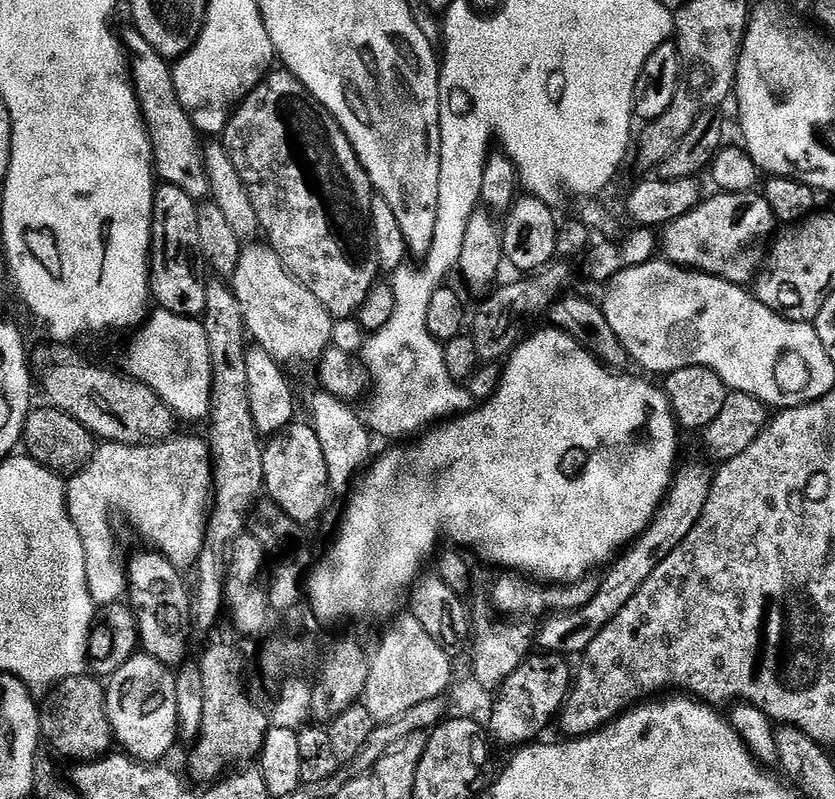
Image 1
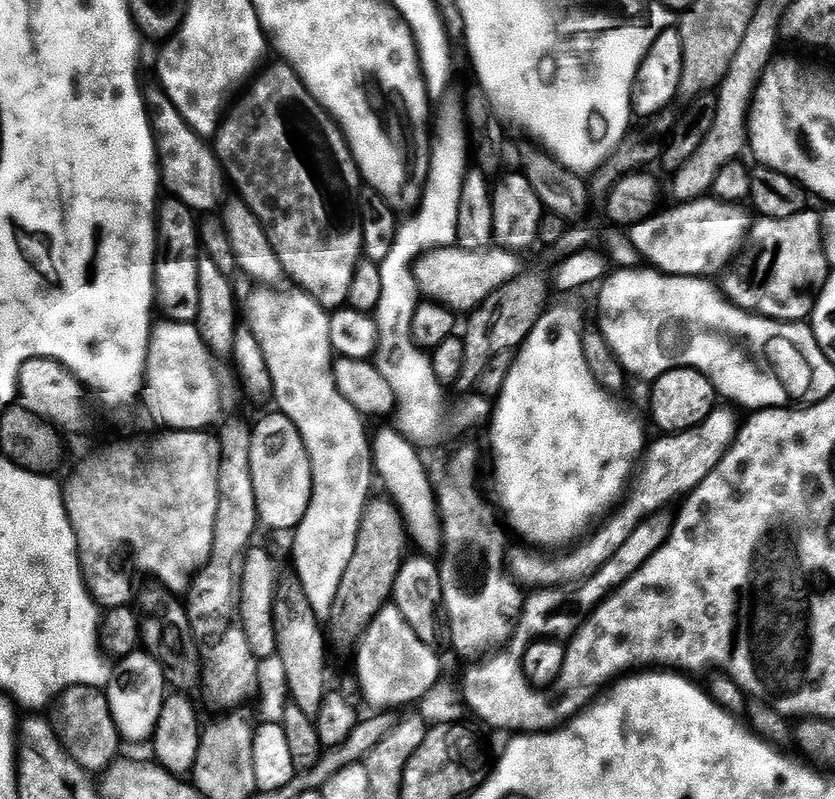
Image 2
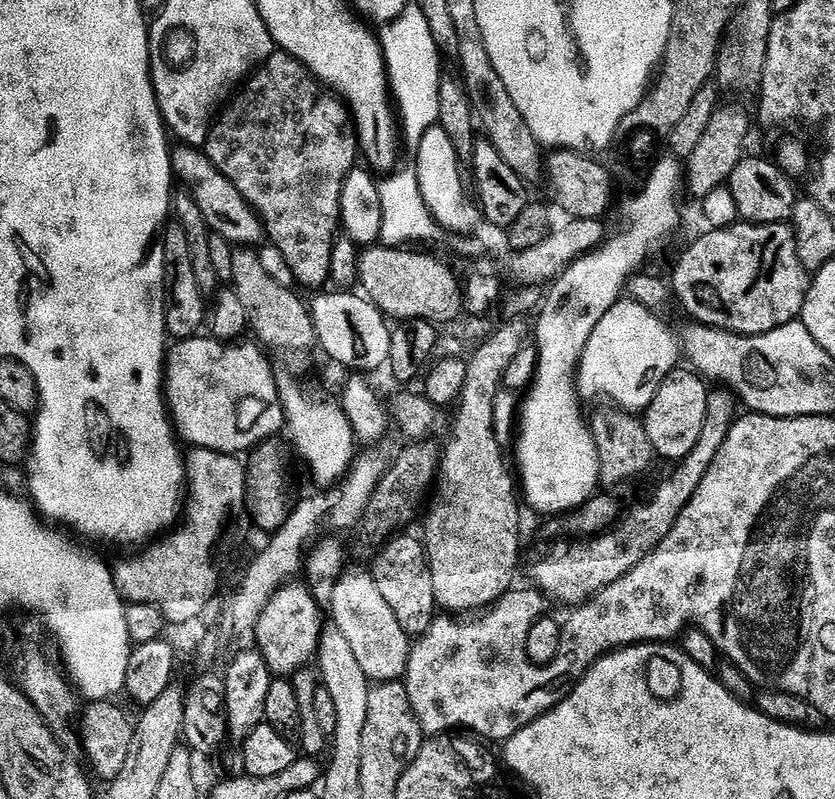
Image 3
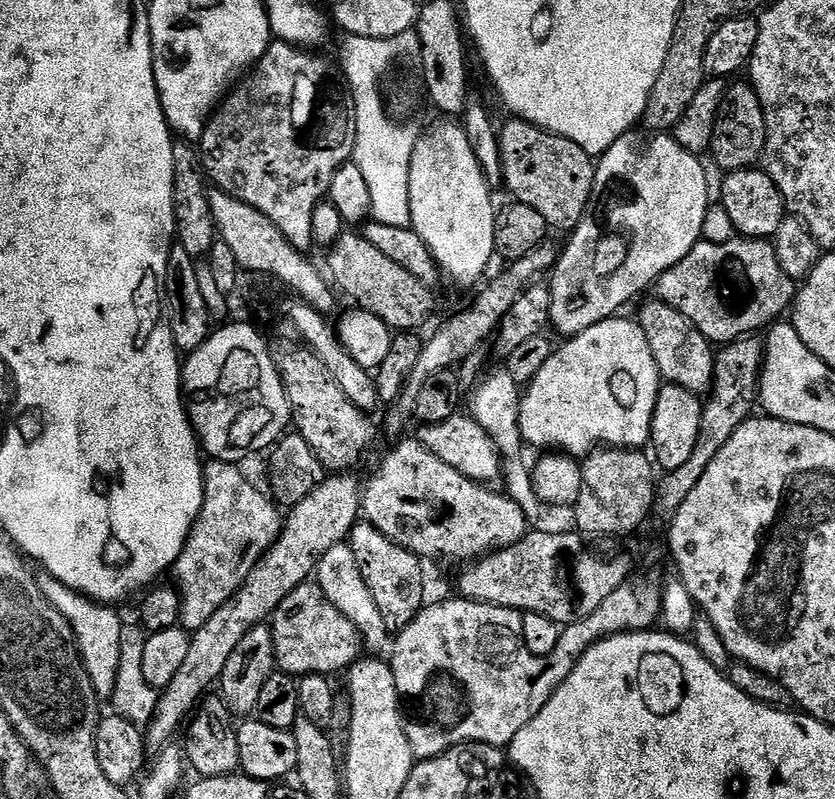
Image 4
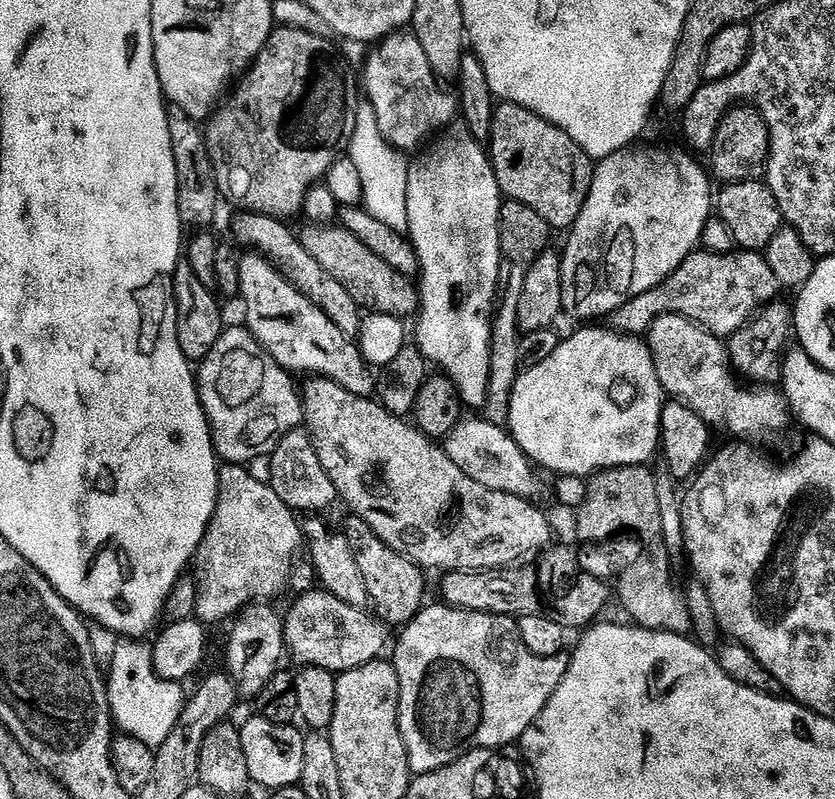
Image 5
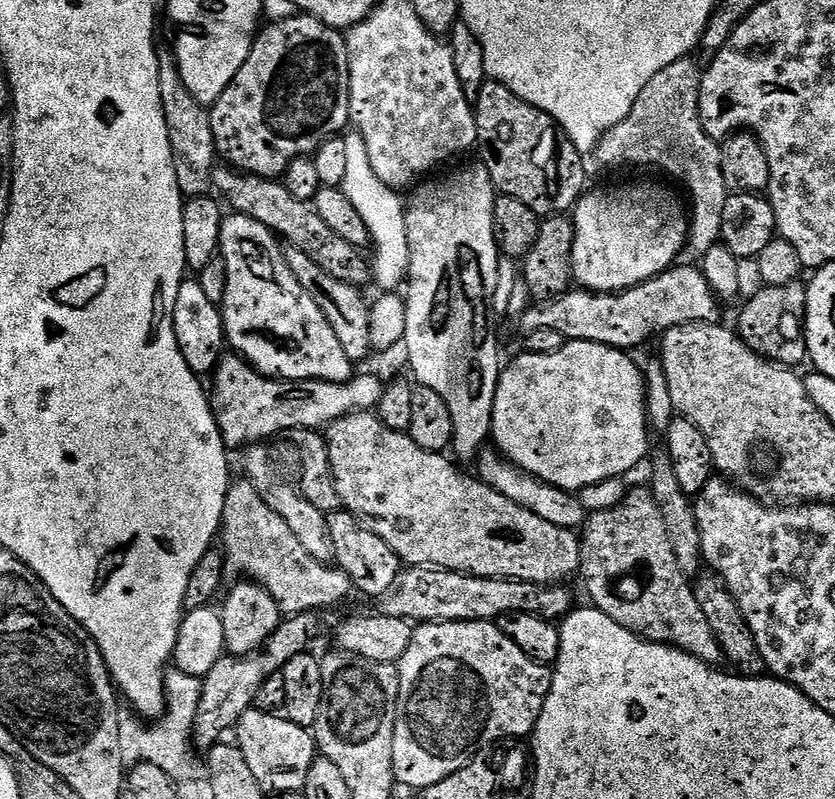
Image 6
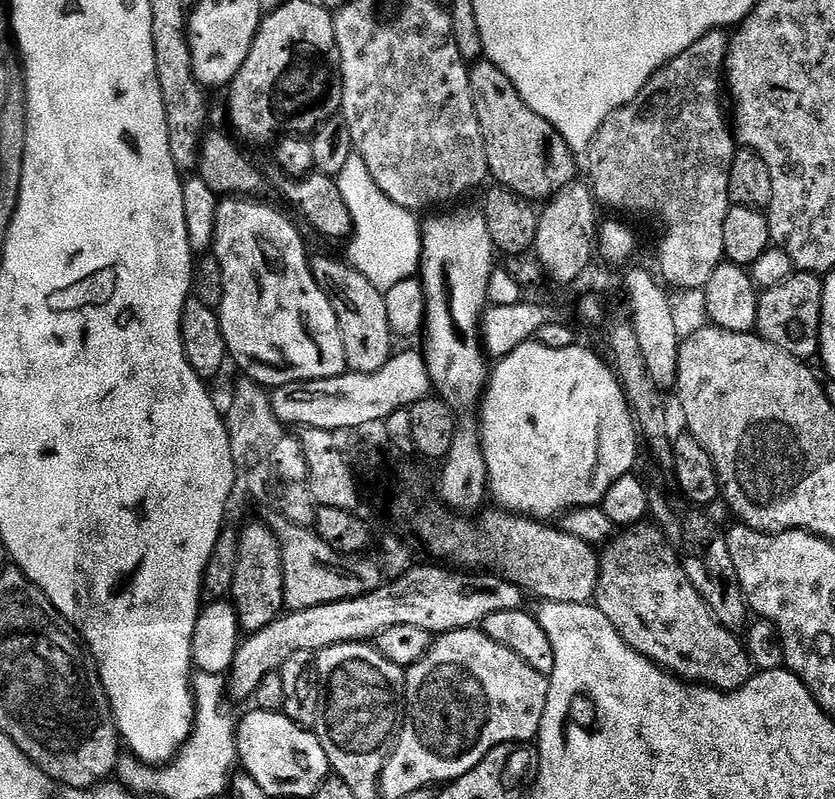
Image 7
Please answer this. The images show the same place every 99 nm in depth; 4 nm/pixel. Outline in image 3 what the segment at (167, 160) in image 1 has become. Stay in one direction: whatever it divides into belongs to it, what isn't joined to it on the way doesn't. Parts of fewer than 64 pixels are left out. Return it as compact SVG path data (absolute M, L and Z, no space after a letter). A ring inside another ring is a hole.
M176 146L171 149L172 170L177 181L180 180L185 189L192 193L194 202L208 220L209 229L215 235L226 238L234 246L256 246L261 239L265 239L264 223L260 221L255 210L238 194L234 182L210 162L210 158L203 151L191 146Z

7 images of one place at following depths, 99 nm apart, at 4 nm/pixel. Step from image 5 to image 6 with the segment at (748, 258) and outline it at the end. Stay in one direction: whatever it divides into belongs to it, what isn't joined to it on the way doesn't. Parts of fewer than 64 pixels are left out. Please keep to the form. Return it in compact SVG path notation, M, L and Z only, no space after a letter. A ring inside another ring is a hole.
M673 266L667 272L661 272L644 284L628 288L625 292L569 290L543 306L529 307L518 320L521 333L527 334L546 327L556 330L564 336L565 341L585 340L611 348L633 350L639 344L646 343L652 335L655 337L663 334L668 328L679 324L721 323L721 301L710 282L706 282L703 271L699 267L680 267Z

